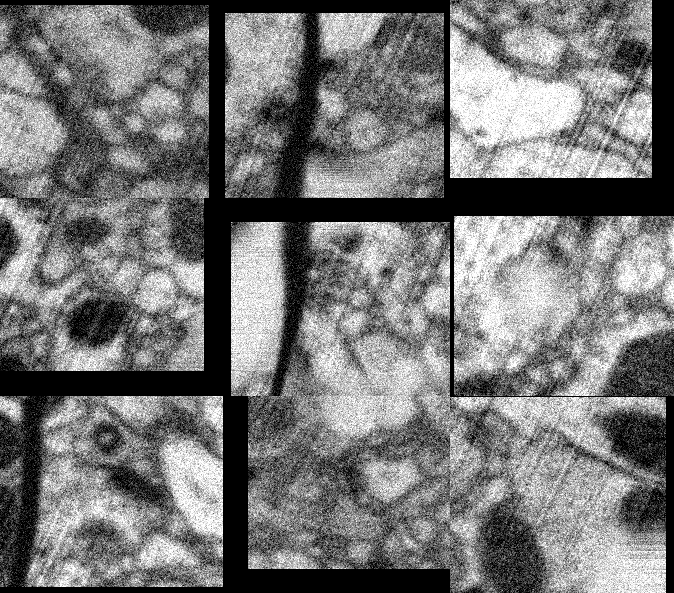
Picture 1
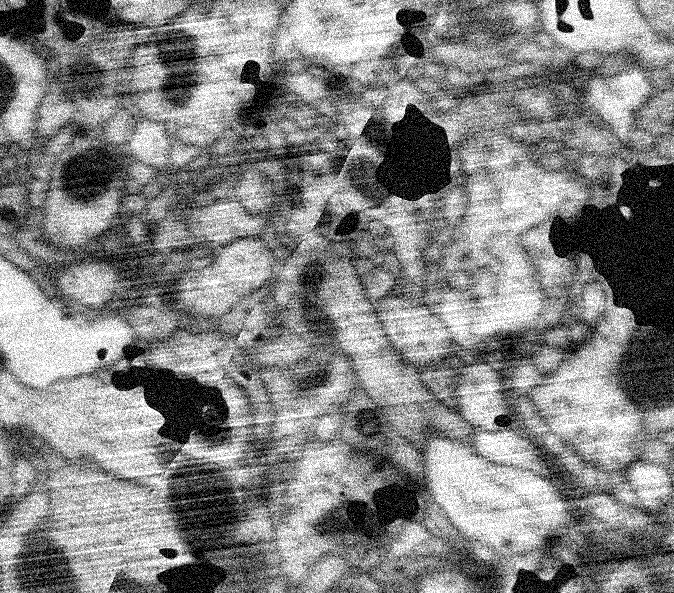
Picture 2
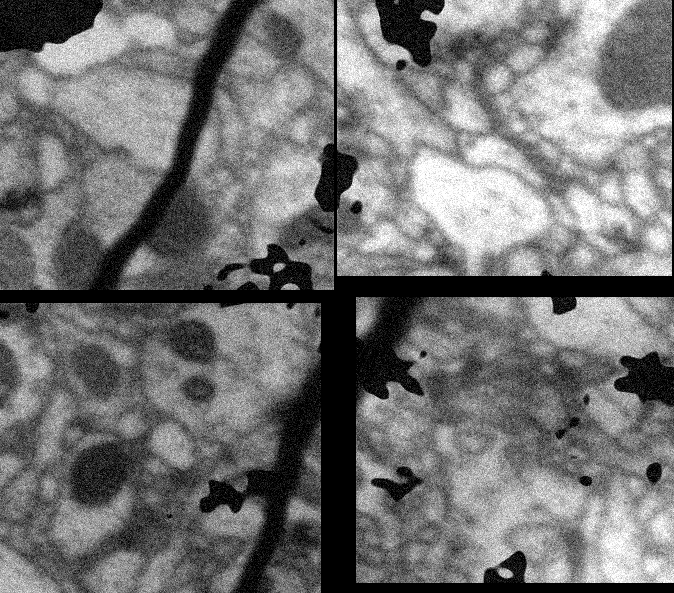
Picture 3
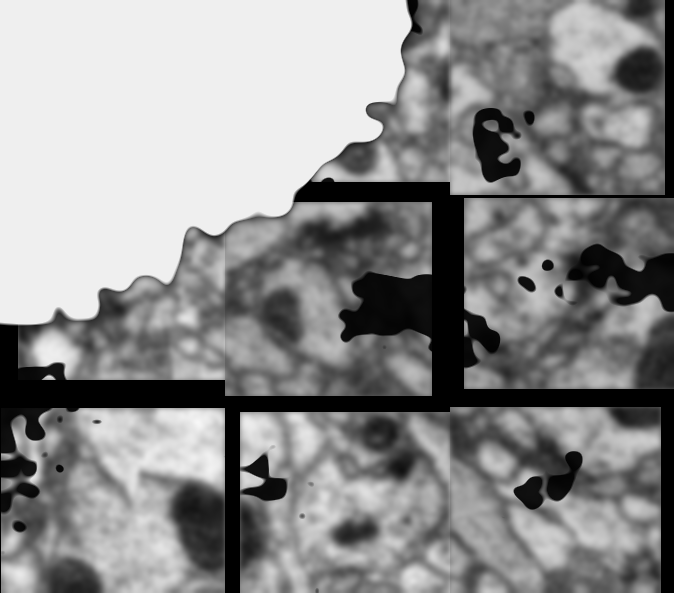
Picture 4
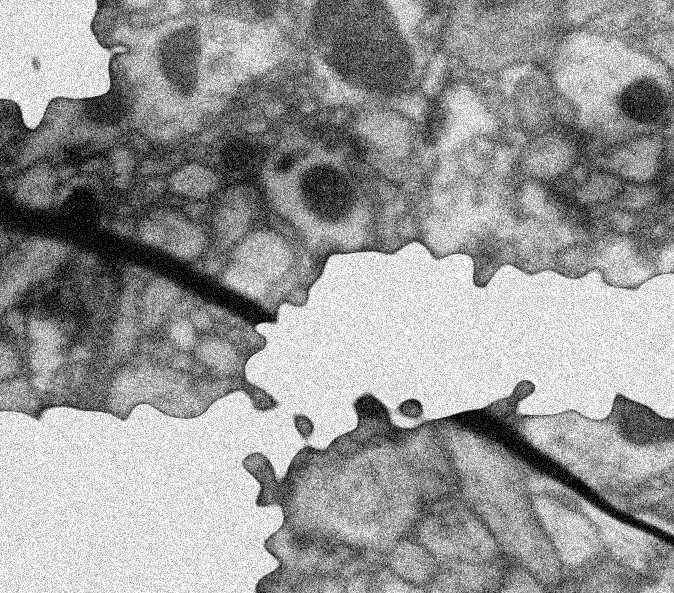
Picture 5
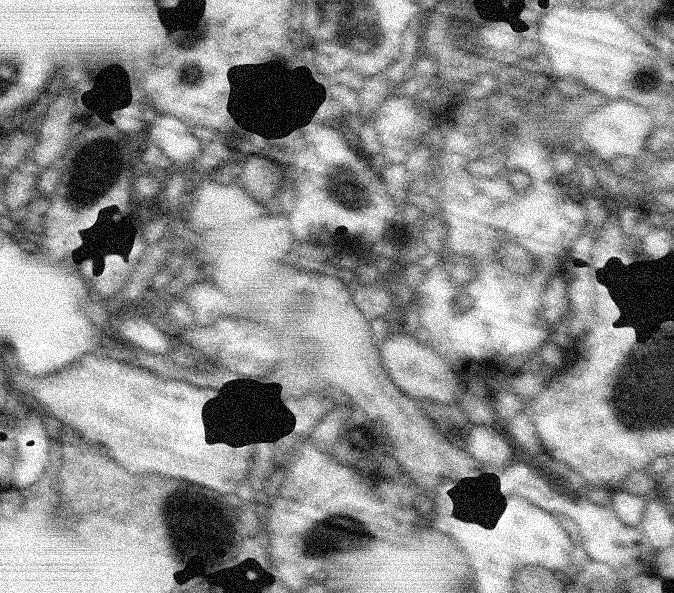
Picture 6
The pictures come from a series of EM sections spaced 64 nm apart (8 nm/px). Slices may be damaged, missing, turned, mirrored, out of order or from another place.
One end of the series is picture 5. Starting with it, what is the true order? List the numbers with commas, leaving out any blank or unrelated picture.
5, 4, 6, 3, 2, 1

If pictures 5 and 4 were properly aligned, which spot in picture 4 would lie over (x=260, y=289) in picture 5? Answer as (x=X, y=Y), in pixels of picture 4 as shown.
(x=257, y=251)

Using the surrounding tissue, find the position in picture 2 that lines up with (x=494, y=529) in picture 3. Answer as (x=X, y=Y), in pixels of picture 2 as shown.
(x=503, y=231)

